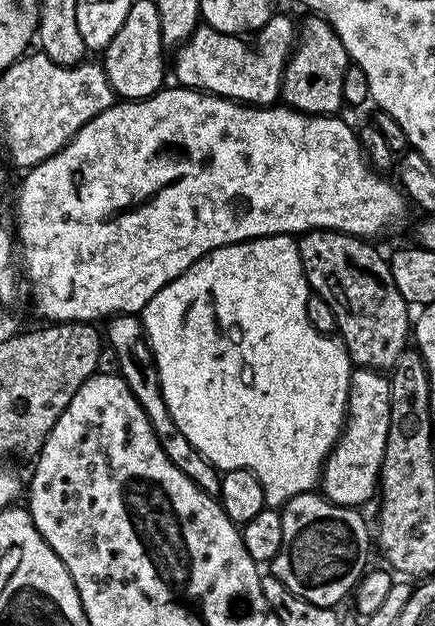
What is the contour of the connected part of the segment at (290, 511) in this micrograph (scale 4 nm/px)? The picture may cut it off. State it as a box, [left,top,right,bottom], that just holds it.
[270,492,370,607]

